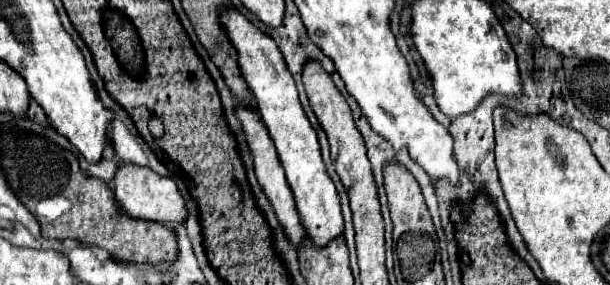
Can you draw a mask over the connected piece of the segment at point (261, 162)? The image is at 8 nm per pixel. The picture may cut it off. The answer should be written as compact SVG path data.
M237 104L237 112L239 112L239 120L245 128L245 136L247 136L247 142L249 142L249 148L251 148L251 154L253 154L253 160L255 160L255 174L257 174L257 180L259 184L263 186L263 190L267 192L267 198L271 200L273 208L275 208L275 214L279 218L279 222L283 224L289 240L297 246L301 240L303 240L303 234L305 234L305 228L301 226L301 220L299 220L299 212L297 212L297 206L295 206L295 198L293 198L293 192L285 180L285 172L283 172L283 166L279 162L279 156L277 156L277 150L275 150L275 144L273 140L269 138L269 132L265 128L265 124L261 122L259 114L249 110L249 108L243 108L241 104Z

